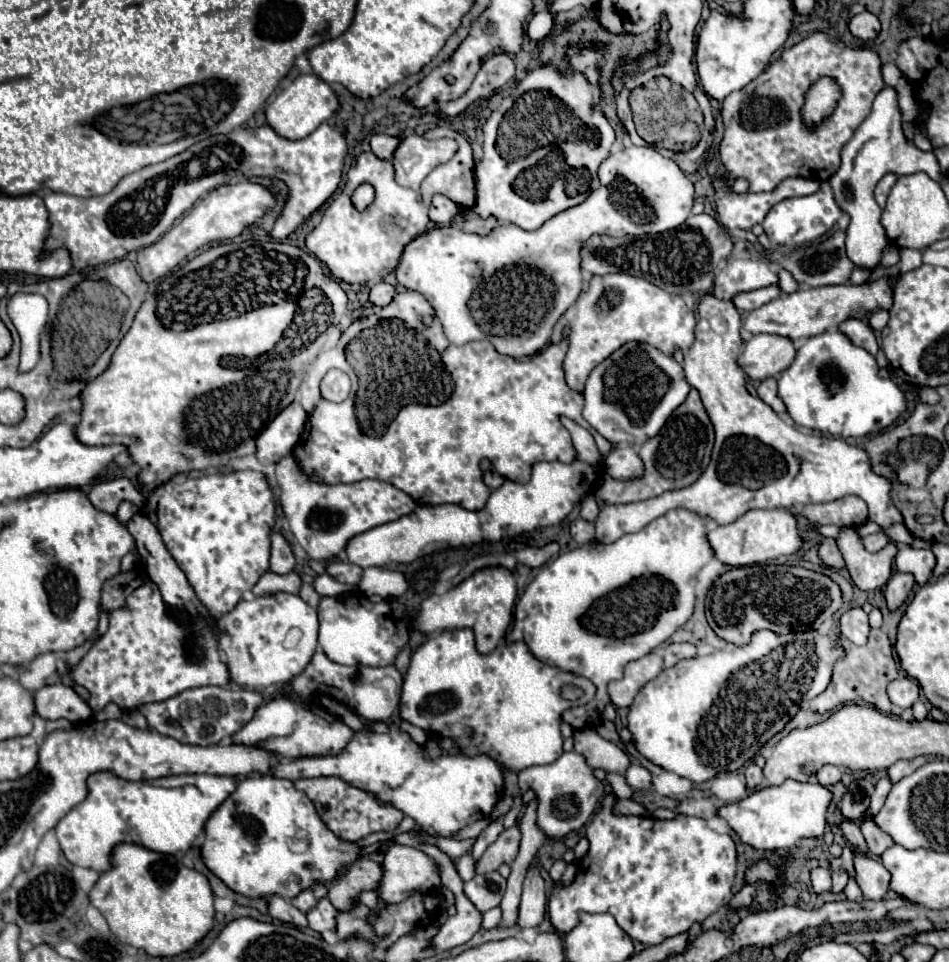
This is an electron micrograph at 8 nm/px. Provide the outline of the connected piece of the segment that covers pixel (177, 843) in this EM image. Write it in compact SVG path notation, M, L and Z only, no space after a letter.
M110 771L92 773L86 781L88 795L54 827L56 839L72 865L94 871L110 869L112 847L118 843L136 843L146 849L182 859L208 817L236 789L234 777L220 775L184 775L182 787L156 787L148 781L126 781Z

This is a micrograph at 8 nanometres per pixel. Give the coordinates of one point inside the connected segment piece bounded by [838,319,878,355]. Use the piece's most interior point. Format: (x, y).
(858, 332)

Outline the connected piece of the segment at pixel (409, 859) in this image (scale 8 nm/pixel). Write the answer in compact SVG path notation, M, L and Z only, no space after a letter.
M392 845L384 853L382 861L382 879L376 887L376 893L386 903L400 903L412 893L430 893L440 887L440 875L436 871L436 863L420 849L408 845Z

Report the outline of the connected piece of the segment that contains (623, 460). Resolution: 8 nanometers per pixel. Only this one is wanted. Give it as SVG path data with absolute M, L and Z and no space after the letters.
M616 445L604 459L606 473L614 479L634 479L642 475L642 461L630 445Z

